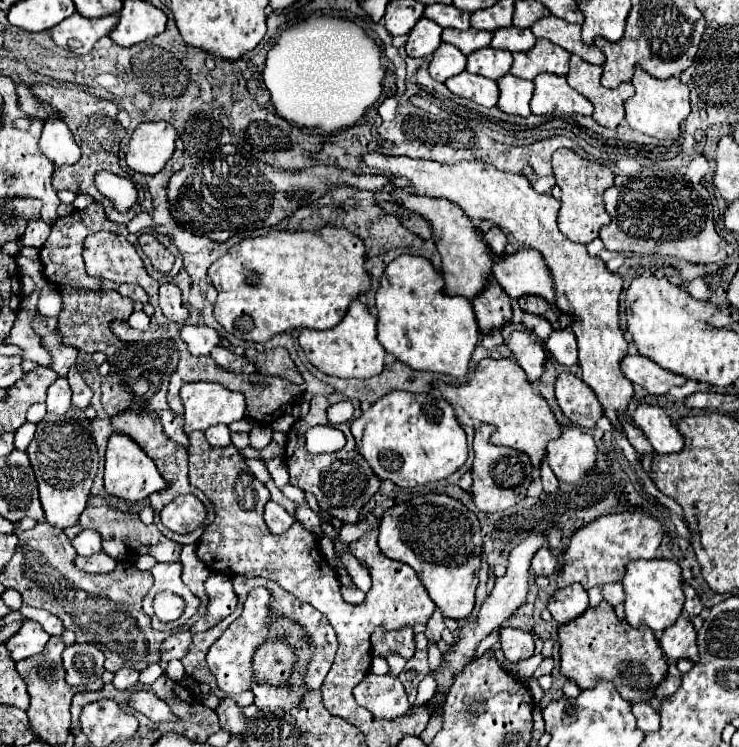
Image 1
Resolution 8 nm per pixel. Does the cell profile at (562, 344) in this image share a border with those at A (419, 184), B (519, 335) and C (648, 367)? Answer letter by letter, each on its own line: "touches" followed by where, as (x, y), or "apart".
A: touches (577, 345)
B: touches (546, 349)
C: apart

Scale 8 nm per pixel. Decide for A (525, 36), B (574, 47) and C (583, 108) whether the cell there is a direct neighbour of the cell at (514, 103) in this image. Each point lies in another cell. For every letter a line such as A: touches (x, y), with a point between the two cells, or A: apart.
A: apart
B: apart
C: touches (531, 97)

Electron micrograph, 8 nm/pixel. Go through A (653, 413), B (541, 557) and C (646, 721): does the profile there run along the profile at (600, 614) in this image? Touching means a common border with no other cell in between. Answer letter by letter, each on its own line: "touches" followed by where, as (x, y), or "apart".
A: apart
B: apart
C: touches (640, 700)

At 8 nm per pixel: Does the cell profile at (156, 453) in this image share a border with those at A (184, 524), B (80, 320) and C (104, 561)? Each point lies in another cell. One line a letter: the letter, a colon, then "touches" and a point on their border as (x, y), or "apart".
A: touches (172, 500)
B: touches (160, 422)
C: apart

